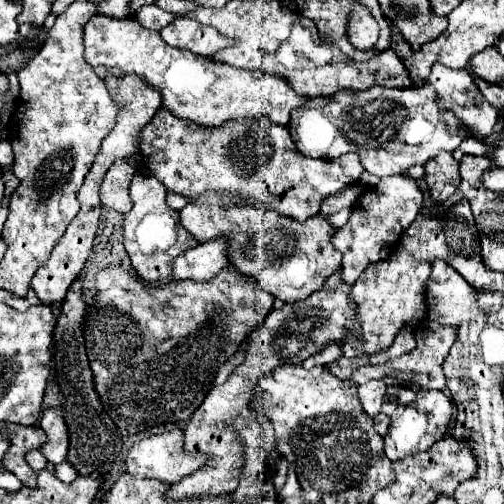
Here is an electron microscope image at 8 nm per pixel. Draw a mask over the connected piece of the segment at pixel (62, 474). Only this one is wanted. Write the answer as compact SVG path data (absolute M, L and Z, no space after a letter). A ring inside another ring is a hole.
M60 463L60 465L56 465L56 477L60 477L62 481L66 481L66 483L70 483L70 481L74 481L76 477L78 477L78 473L72 469L72 465L70 463Z

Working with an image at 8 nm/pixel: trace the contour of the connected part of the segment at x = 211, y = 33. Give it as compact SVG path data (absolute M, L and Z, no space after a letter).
M180 17L176 21L172 21L168 27L164 27L160 31L162 39L178 49L188 49L192 53L198 55L214 55L216 51L230 47L230 39L226 39L224 35L220 35L216 29L202 25L194 19L188 17Z

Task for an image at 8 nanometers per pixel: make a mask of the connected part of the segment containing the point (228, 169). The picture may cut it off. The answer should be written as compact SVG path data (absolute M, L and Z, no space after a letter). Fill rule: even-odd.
M158 109L154 119L142 129L142 141L140 141L140 153L148 165L148 169L154 173L154 177L164 183L164 187L170 193L182 195L190 201L202 197L206 191L224 191L226 195L234 197L238 205L256 205L262 209L274 209L280 215L290 215L292 219L306 221L320 211L320 203L336 193L342 191L346 185L356 183L364 171L360 157L354 153L342 155L338 159L322 161L322 159L310 159L304 157L292 143L288 127L272 123L264 117L250 119L250 121L230 121L222 127L200 127L190 121L182 121L174 117L168 109Z

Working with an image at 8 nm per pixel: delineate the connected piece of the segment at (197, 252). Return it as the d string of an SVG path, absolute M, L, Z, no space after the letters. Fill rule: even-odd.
M214 239L210 243L204 243L200 247L194 247L178 255L172 263L172 277L192 279L192 281L210 281L226 265L228 265L226 241Z

